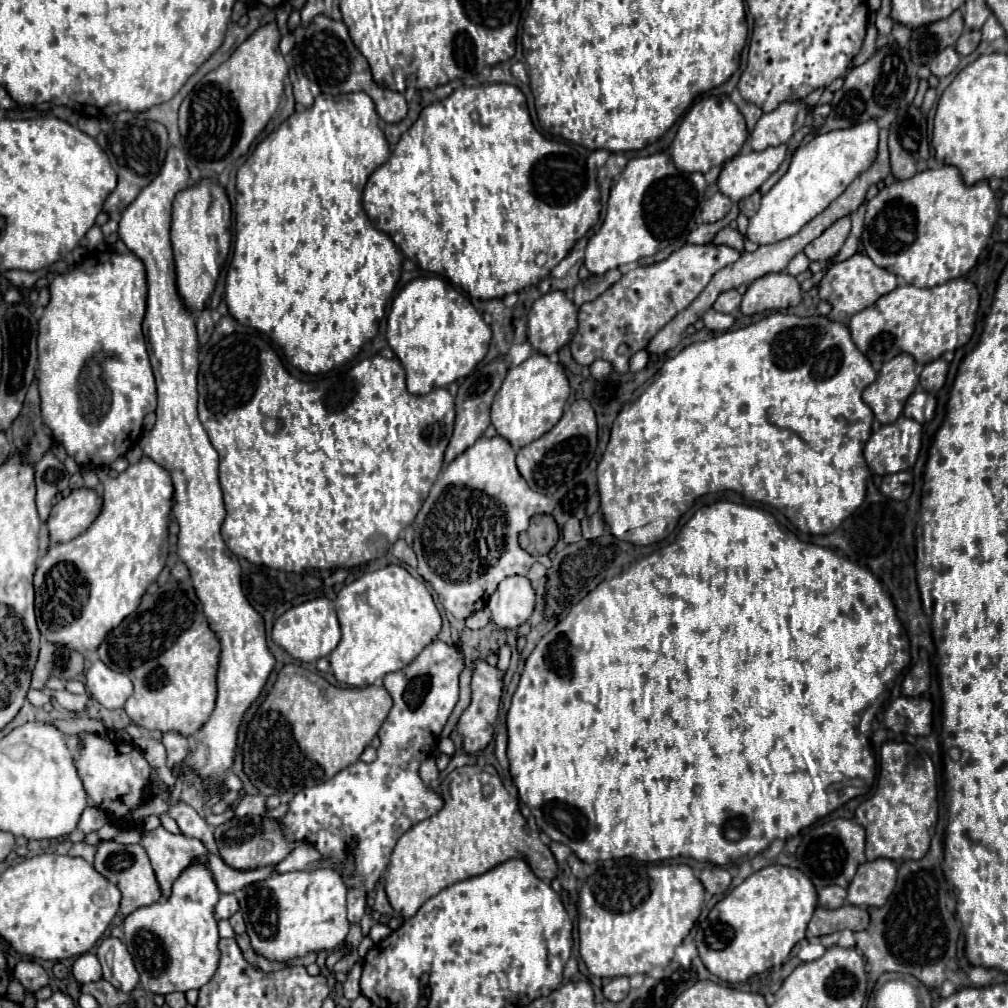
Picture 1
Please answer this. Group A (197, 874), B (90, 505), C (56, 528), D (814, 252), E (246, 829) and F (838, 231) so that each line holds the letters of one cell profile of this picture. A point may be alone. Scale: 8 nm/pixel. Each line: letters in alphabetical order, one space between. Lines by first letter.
A
B C
D F
E

